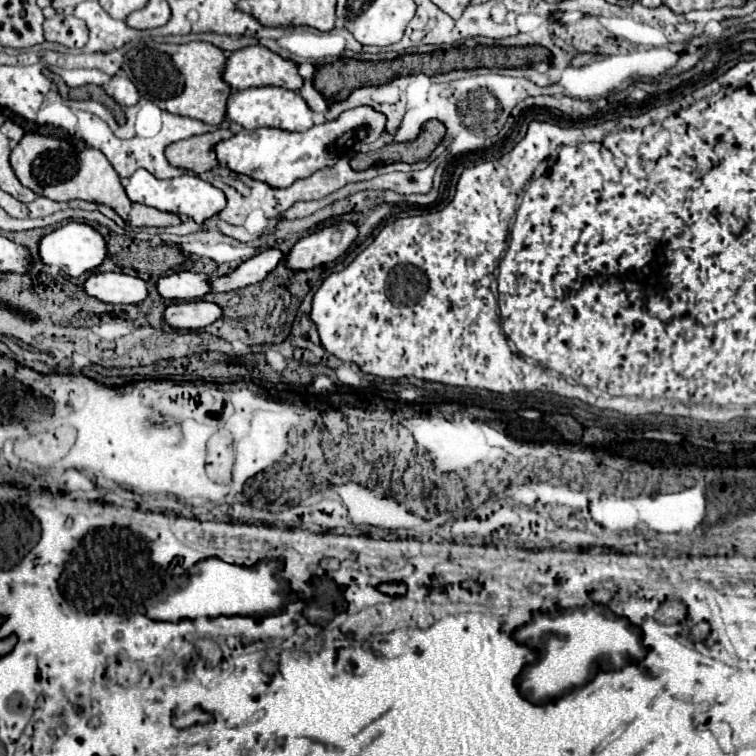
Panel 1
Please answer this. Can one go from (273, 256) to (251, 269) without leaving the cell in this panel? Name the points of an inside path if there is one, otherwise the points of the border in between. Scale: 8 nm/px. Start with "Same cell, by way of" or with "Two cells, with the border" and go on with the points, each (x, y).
Same cell, by way of (261, 261)

